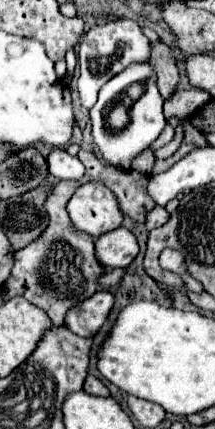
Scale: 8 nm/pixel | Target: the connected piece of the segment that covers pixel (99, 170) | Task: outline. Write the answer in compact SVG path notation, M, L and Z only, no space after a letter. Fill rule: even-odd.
M81 150L79 160L85 162L87 176L85 182L101 182L105 184L119 200L121 212L133 216L137 222L145 222L147 210L153 208L153 200L145 194L145 186L149 178L141 172L127 170L119 172L111 166L105 166L93 152Z

